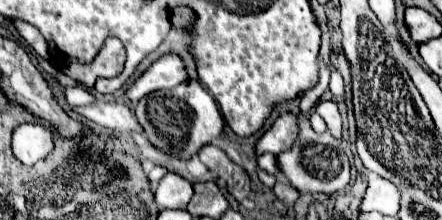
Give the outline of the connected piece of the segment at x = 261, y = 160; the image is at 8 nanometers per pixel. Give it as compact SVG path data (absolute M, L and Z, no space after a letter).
M262 153L262 155L258 155L258 157L256 157L256 163L258 163L258 167L264 169L266 173L270 173L270 175L280 175L278 165L276 165L276 157L274 157L272 153Z

